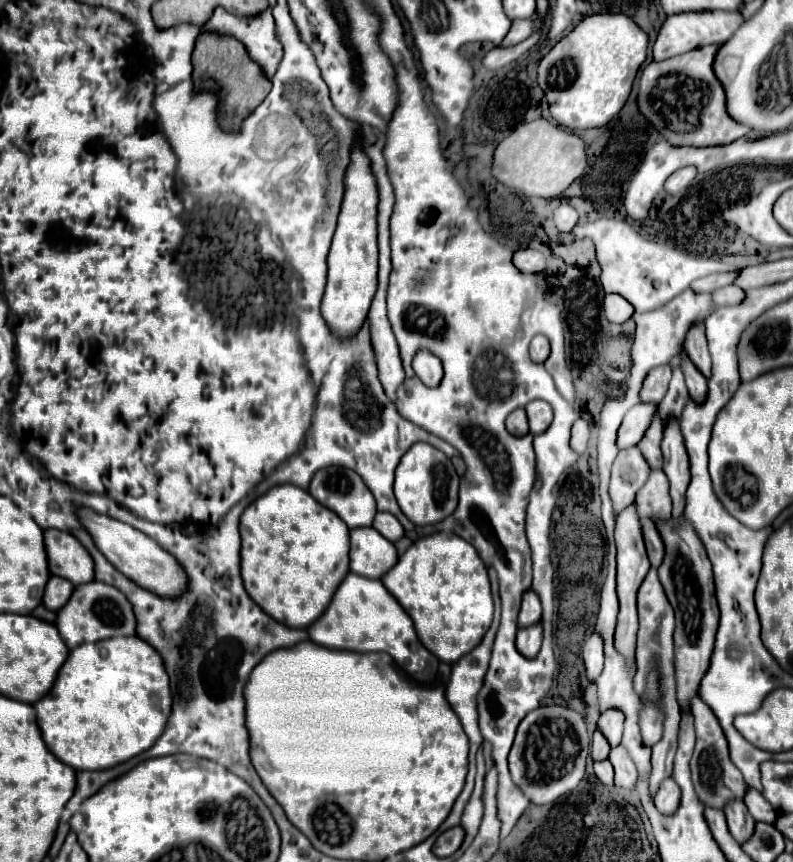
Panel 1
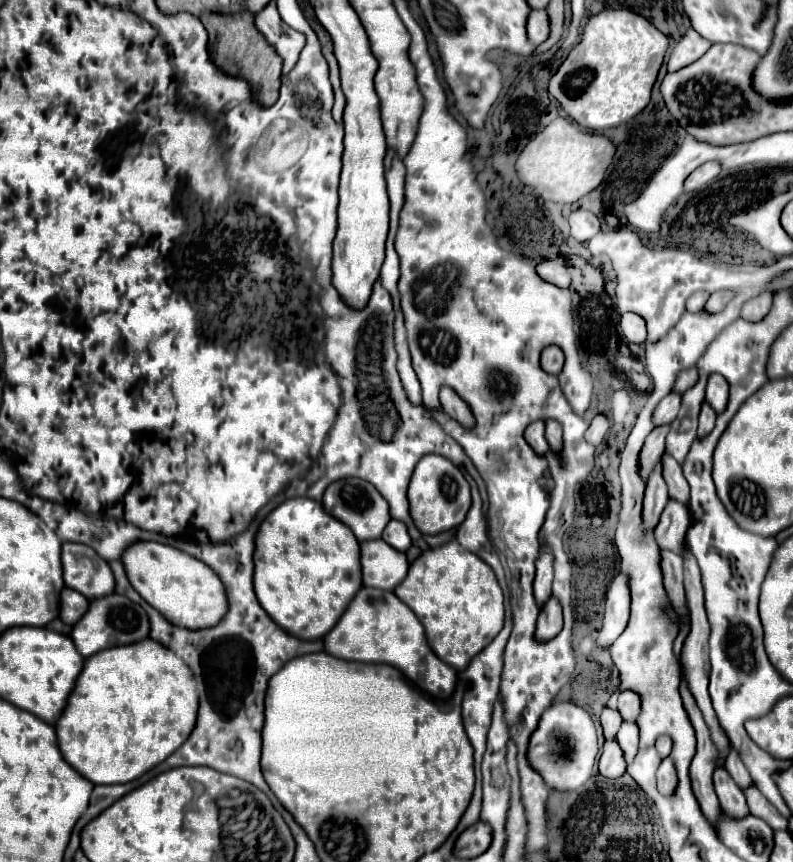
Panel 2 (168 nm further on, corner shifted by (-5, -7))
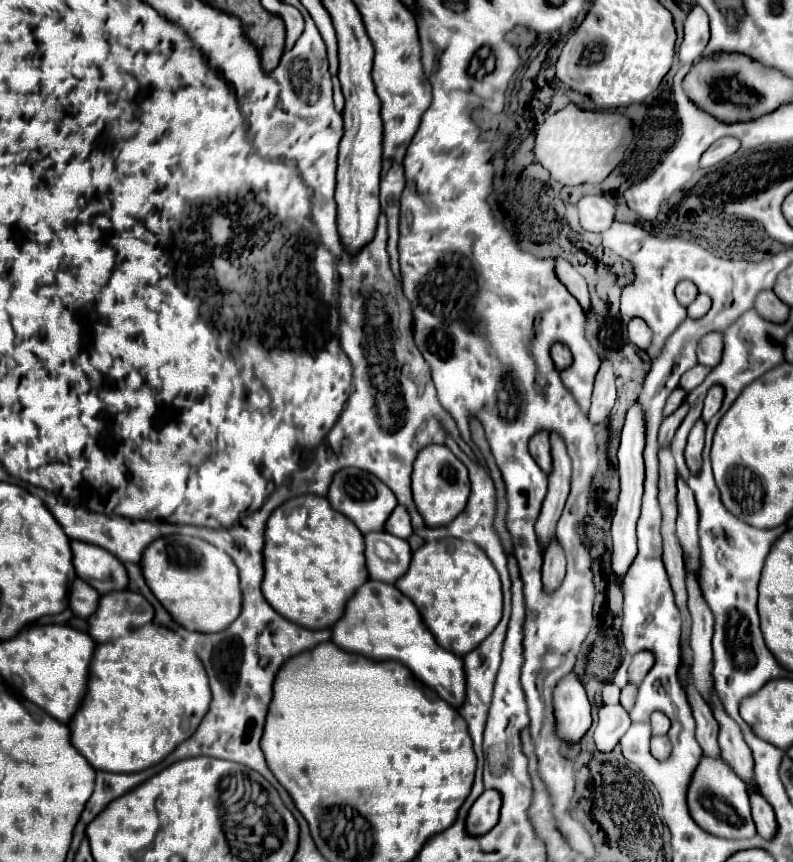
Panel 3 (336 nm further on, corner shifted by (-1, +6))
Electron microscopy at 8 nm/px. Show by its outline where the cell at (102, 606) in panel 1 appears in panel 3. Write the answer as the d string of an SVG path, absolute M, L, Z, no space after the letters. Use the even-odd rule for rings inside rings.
M111 591L99 599L99 609L87 619L89 635L95 643L125 635L153 619L153 607L135 591Z

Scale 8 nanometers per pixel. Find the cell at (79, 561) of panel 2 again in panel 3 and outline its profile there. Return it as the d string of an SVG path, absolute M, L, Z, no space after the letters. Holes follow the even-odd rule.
M71 541L71 551L77 577L87 581L101 595L127 587L127 571L113 553L83 541Z

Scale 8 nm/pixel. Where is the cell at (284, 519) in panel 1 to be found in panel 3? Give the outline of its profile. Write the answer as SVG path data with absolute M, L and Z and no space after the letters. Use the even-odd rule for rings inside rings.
M297 495L267 519L263 595L287 621L307 629L329 629L343 615L347 599L369 579L363 549L361 531L343 513L331 509L325 497Z

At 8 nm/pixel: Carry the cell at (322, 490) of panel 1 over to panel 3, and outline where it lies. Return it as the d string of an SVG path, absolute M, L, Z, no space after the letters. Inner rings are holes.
M345 467L345 469L341 469L333 475L327 499L329 499L331 507L335 511L343 513L345 517L349 517L361 533L381 531L389 513L397 505L397 499L393 495L393 491L383 481L379 481L375 475L371 475L367 471L361 471L361 469L355 469L355 467Z

